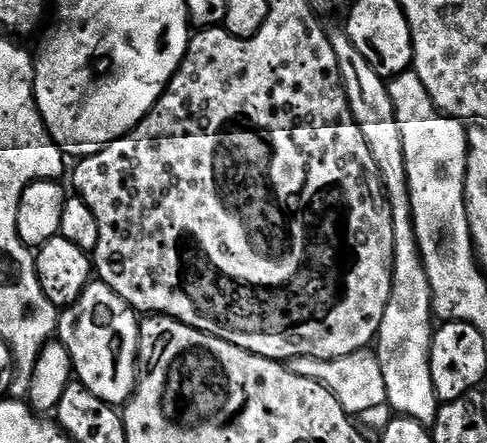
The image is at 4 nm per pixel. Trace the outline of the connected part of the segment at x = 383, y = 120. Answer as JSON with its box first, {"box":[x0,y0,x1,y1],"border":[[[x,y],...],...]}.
{"box":[329,28,440,427],"border":[[[331,28],[329,35],[332,51],[336,51],[336,63],[340,67],[342,86],[348,95],[350,110],[368,142],[372,159],[376,159],[394,220],[394,278],[388,307],[384,307],[384,319],[380,319],[380,331],[376,338],[380,371],[384,371],[386,403],[397,416],[416,419],[416,423],[430,427],[433,426],[440,404],[436,387],[432,383],[430,366],[430,348],[436,325],[432,320],[428,275],[414,234],[410,188],[404,167],[404,143],[400,139],[400,123],[396,123],[396,107],[392,107],[389,84],[374,70],[372,63],[368,63],[368,59],[356,51],[356,43],[352,43],[345,28]]]}

